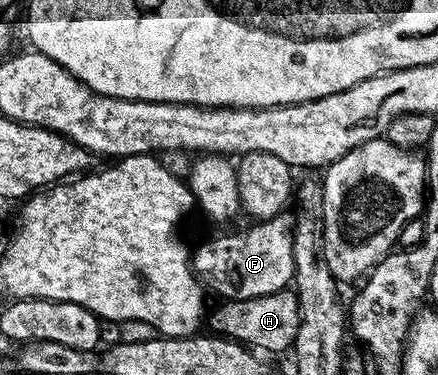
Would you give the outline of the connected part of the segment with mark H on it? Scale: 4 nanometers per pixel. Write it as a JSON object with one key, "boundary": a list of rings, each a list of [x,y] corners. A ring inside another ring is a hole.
{"boundary":[[[283,290],[273,292],[260,298],[244,298],[243,300],[226,300],[223,308],[214,316],[215,333],[229,338],[243,346],[249,346],[251,349],[259,350],[263,348],[266,352],[282,352],[293,349],[294,339],[298,333],[298,327],[302,321],[302,315],[298,309],[298,293],[294,290]]]}

